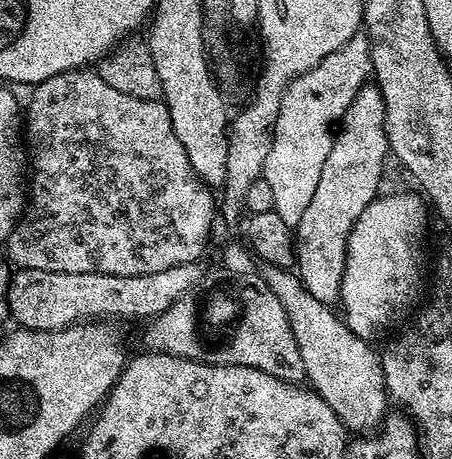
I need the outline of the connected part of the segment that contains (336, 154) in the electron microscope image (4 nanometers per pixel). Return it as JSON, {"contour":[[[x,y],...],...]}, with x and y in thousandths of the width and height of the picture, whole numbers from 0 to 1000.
{"contour":[[[827,183],[805,185],[743,277],[701,412],[650,501],[655,593],[686,641],[721,664],[750,656],[772,505],[794,466],[838,425],[850,357],[861,336],[852,296],[852,218]]]}

